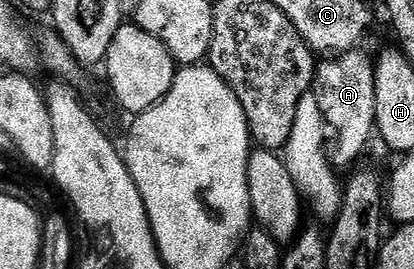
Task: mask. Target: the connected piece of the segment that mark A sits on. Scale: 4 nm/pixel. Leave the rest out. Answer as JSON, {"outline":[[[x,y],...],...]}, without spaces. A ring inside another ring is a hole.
{"outline":[[[353,49],[336,57],[333,63],[321,62],[316,69],[314,94],[318,101],[320,115],[329,128],[336,130],[336,152],[330,159],[337,168],[351,168],[356,158],[364,151],[364,146],[374,139],[376,131],[376,72],[373,60],[359,55]]]}

